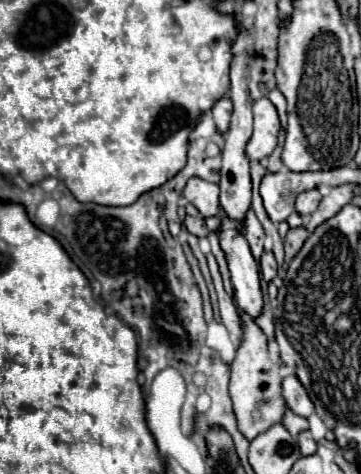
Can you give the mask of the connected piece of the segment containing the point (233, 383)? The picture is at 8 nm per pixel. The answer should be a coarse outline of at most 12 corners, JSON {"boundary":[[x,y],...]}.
{"boundary":[[249,320],[230,364],[237,428],[251,442],[281,422],[279,366]]}

